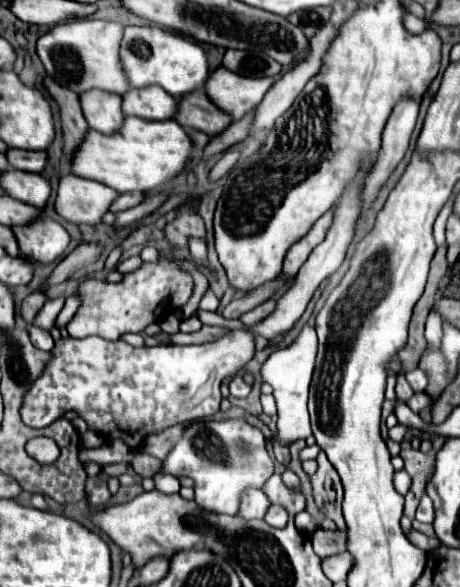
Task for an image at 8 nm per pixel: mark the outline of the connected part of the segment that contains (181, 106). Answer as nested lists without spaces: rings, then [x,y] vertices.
[[[198,89],[194,95],[186,95],[186,99],[178,101],[178,115],[174,115],[174,121],[186,129],[196,129],[214,137],[224,131],[232,119],[208,99],[204,89]]]

